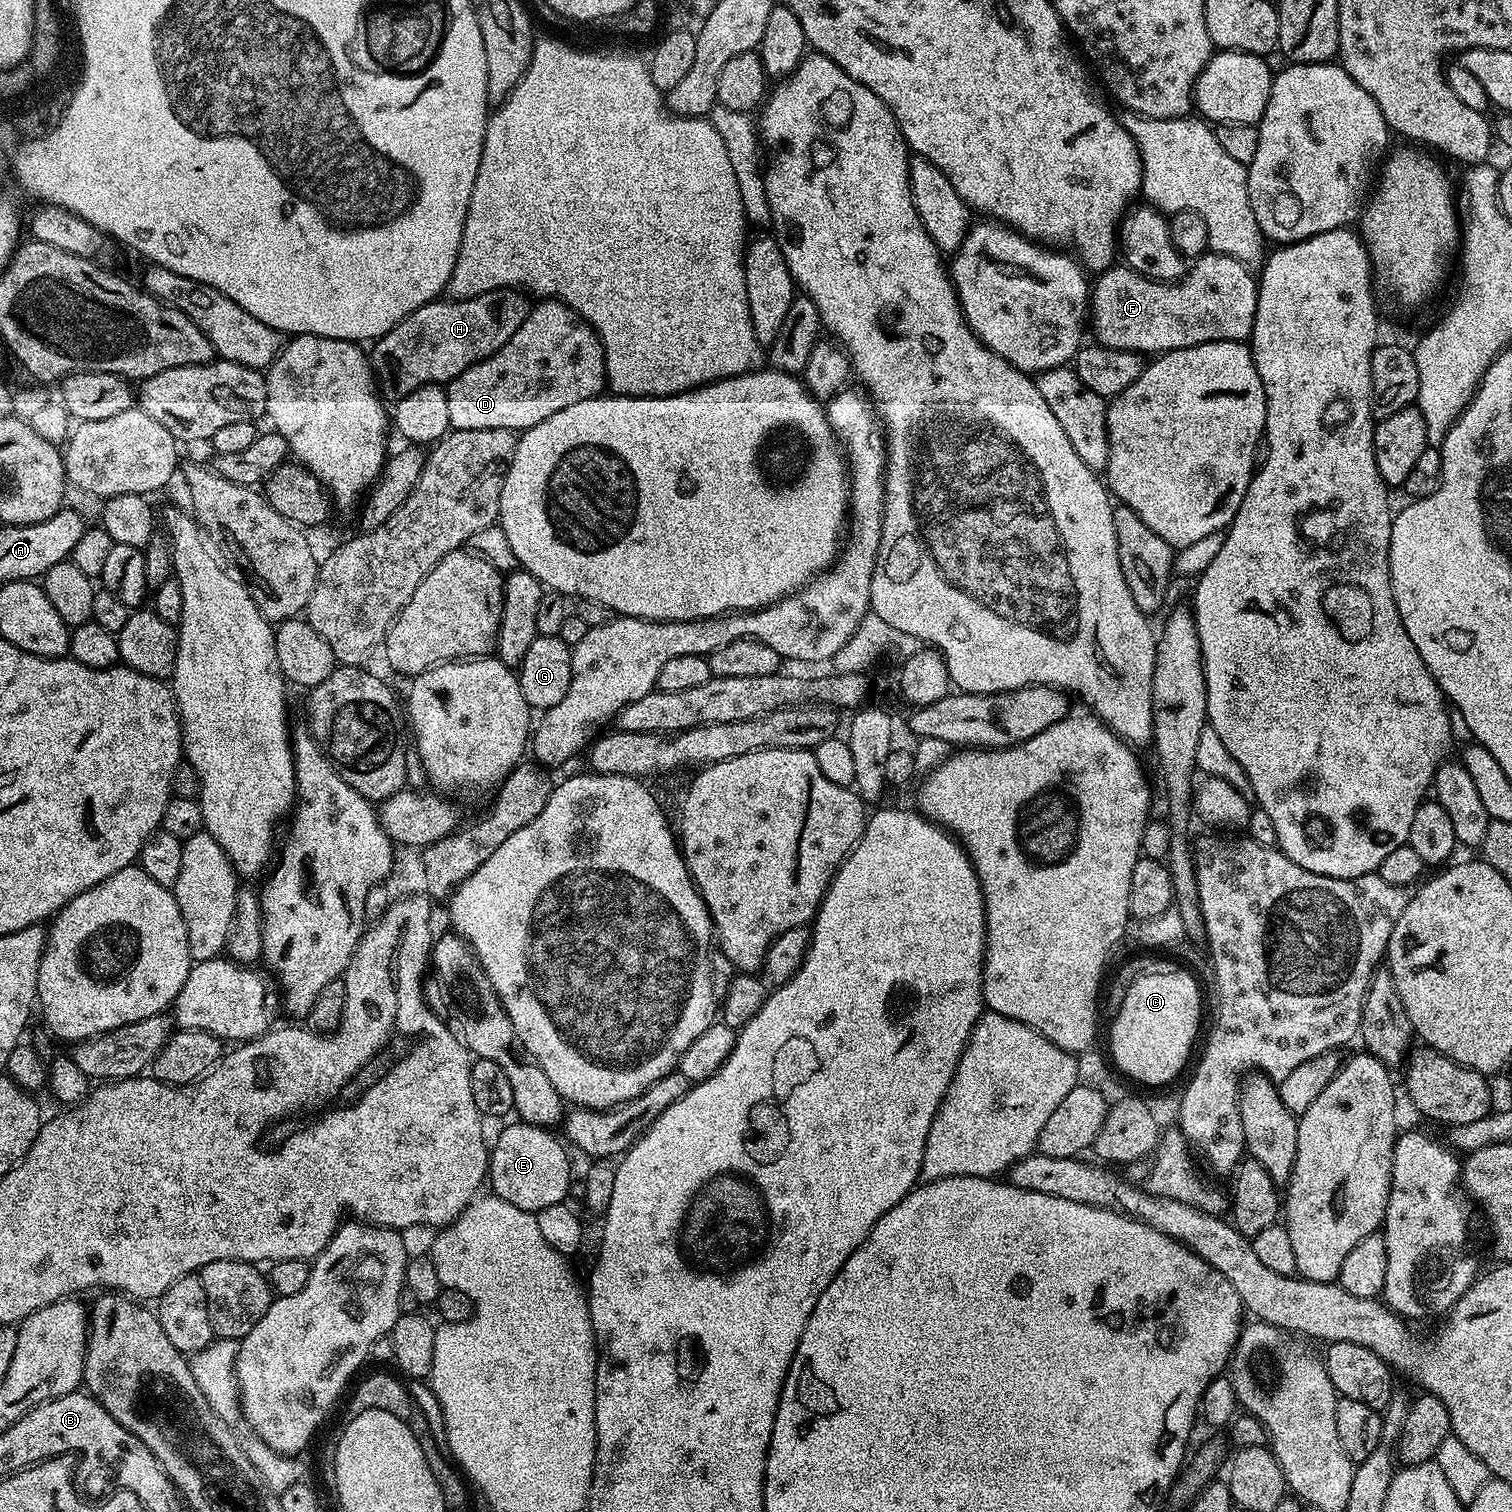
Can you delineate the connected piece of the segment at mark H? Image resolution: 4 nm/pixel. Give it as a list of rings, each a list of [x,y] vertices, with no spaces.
[[[500,288],[496,292],[487,292],[469,300],[440,298],[431,304],[424,304],[410,313],[402,322],[398,322],[384,336],[379,337],[370,348],[370,367],[379,391],[385,397],[399,398],[418,390],[418,386],[427,384],[447,385],[458,374],[462,374],[470,366],[490,358],[522,326],[530,311],[529,297],[515,288]]]

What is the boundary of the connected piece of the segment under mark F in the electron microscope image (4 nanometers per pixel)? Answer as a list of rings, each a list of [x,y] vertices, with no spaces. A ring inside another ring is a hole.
[[[1205,252],[1187,272],[1178,281],[1156,281],[1148,276],[1142,275],[1140,272],[1134,271],[1125,264],[1114,264],[1106,271],[1099,273],[1092,284],[1090,292],[1090,326],[1094,328],[1093,336],[1097,343],[1103,345],[1104,348],[1126,350],[1127,352],[1139,352],[1146,356],[1157,356],[1166,352],[1173,352],[1178,349],[1186,349],[1194,345],[1202,345],[1210,341],[1247,341],[1253,330],[1254,318],[1257,310],[1257,290],[1259,288],[1257,279],[1251,269],[1245,267],[1244,264],[1238,262],[1237,259],[1230,258],[1229,255],[1220,253]]]

